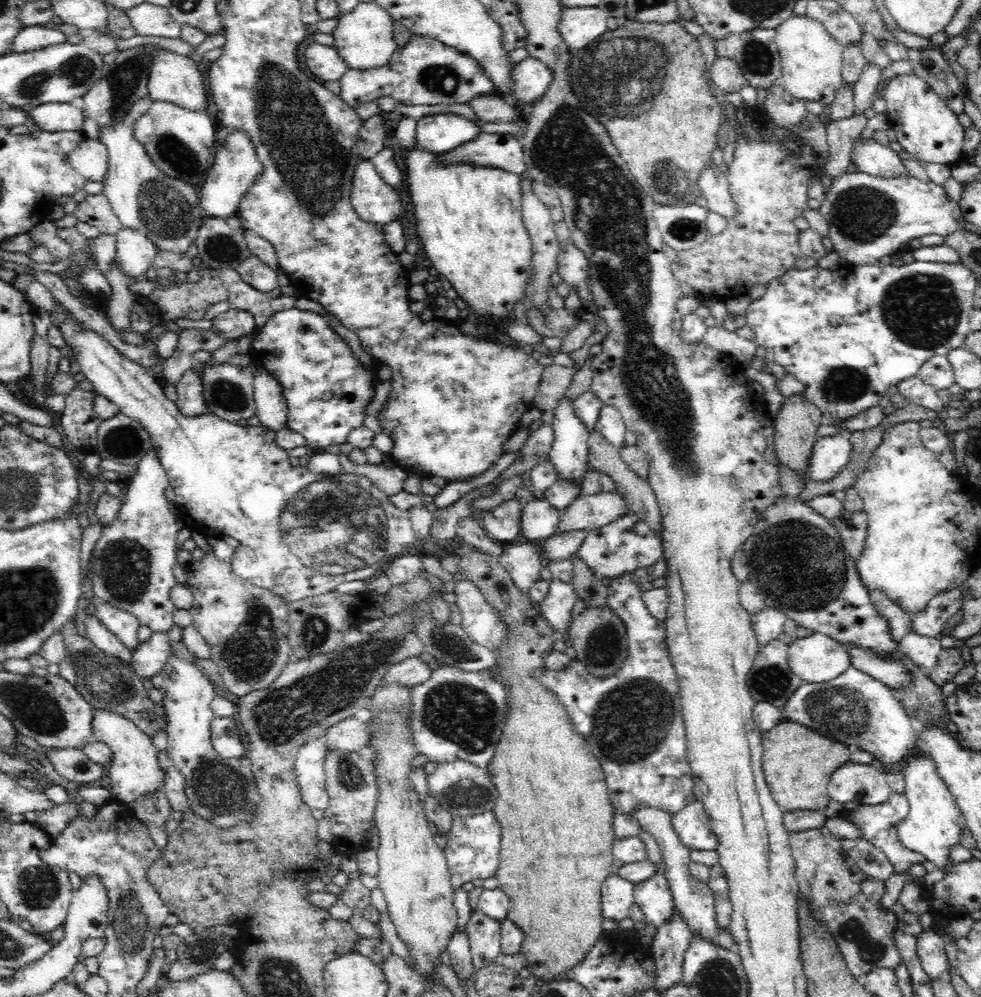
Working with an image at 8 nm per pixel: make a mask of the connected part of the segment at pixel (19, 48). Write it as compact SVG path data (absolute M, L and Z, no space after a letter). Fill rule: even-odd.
M34 25L20 30L14 37L11 48L12 52L22 55L54 44L64 44L66 37L60 30L48 28L46 25Z

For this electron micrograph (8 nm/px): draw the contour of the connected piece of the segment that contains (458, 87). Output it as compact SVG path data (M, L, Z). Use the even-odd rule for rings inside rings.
M414 34L403 47L397 47L388 64L368 70L350 68L339 78L339 86L339 97L352 108L372 102L380 96L390 96L412 106L464 104L476 96L495 91L494 83L476 59L432 37Z

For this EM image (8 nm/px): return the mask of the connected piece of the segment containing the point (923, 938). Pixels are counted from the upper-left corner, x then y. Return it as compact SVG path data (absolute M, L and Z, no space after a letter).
M924 929L916 936L916 952L926 974L932 979L946 977L948 957L946 942L937 929Z

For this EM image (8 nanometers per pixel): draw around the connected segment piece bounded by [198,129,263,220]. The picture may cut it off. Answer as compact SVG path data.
M234 129L234 132L226 138L226 142L218 147L214 165L208 170L202 186L198 188L199 200L205 216L224 220L237 217L238 204L242 196L254 185L262 168L249 135L240 129Z

